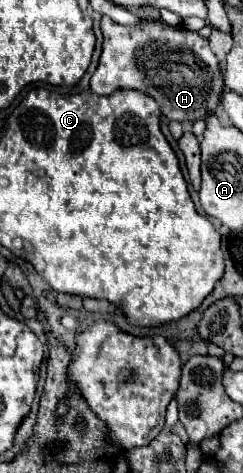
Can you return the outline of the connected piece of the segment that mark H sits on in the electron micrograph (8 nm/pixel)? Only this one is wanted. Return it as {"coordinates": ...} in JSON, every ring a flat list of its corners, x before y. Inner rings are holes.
{"coordinates":[[108,16,100,22,104,44,100,64,90,80,96,94,132,88,152,96,162,116,178,122,196,122,220,106,224,76,208,40,184,26,168,26,162,18,144,18,136,26,120,26]]}

